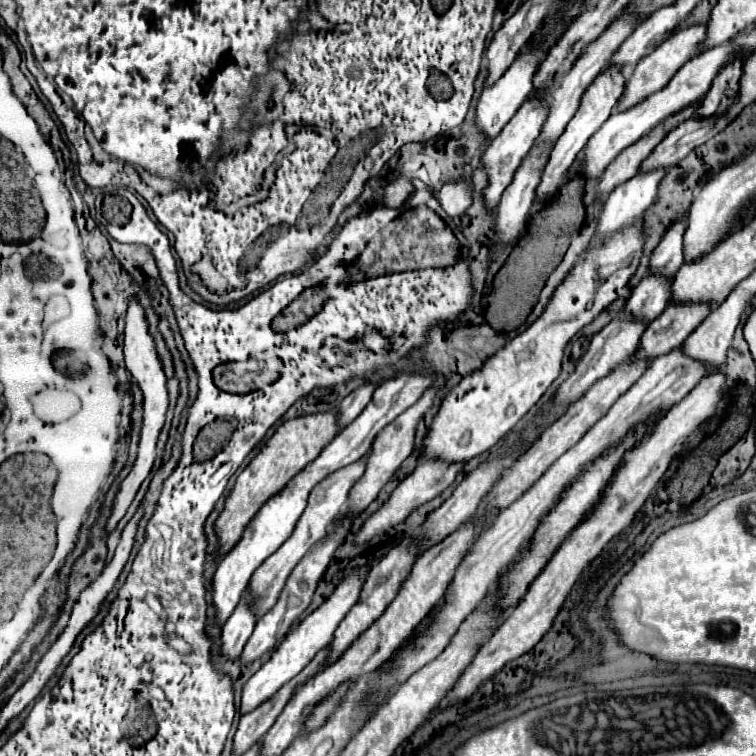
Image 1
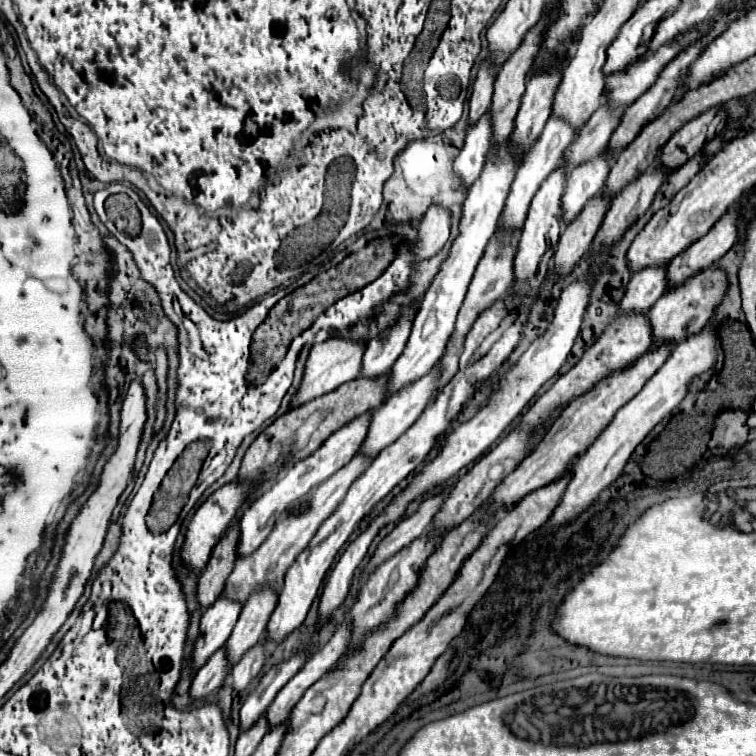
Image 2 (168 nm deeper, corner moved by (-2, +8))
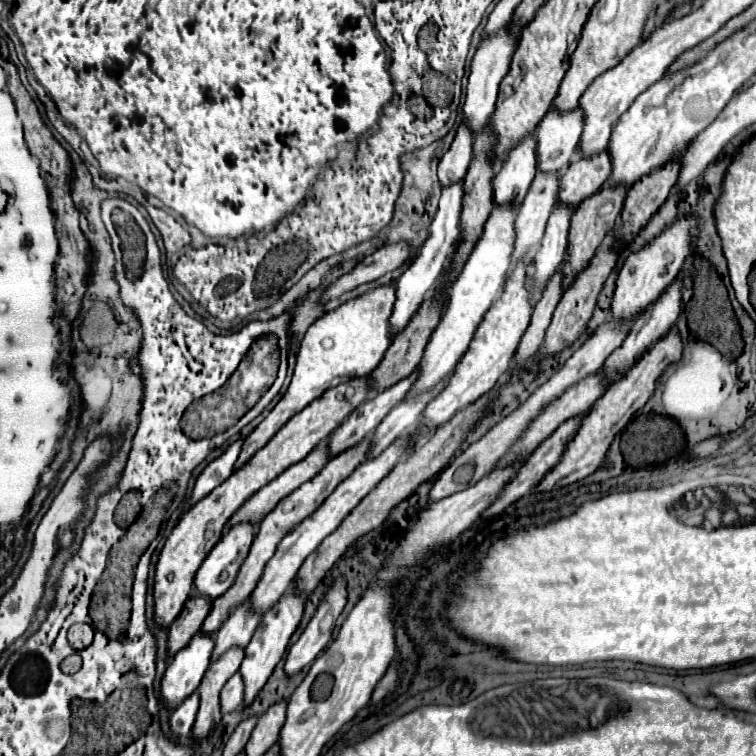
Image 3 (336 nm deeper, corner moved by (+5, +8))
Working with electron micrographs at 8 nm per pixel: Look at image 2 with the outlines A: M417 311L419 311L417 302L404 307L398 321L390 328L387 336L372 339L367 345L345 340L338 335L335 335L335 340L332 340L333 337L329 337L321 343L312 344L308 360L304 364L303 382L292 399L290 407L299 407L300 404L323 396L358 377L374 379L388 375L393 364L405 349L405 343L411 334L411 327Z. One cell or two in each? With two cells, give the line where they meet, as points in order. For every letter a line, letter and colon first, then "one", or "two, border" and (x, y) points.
A: two, border (366, 345), (361, 357), (359, 376)

